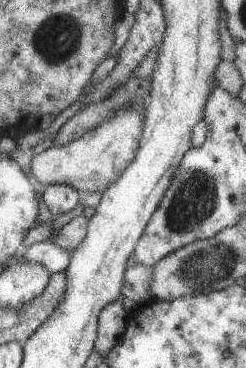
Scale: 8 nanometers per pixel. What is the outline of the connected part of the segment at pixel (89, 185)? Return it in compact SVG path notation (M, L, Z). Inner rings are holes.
M131 104L118 109L98 126L85 131L69 143L52 145L30 159L31 175L43 185L65 184L82 194L102 192L109 187L131 163L142 132L145 104L138 108Z

